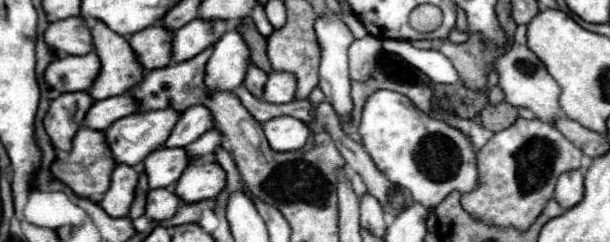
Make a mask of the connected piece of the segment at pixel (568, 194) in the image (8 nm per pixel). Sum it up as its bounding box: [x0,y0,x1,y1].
[555,170,583,210]

